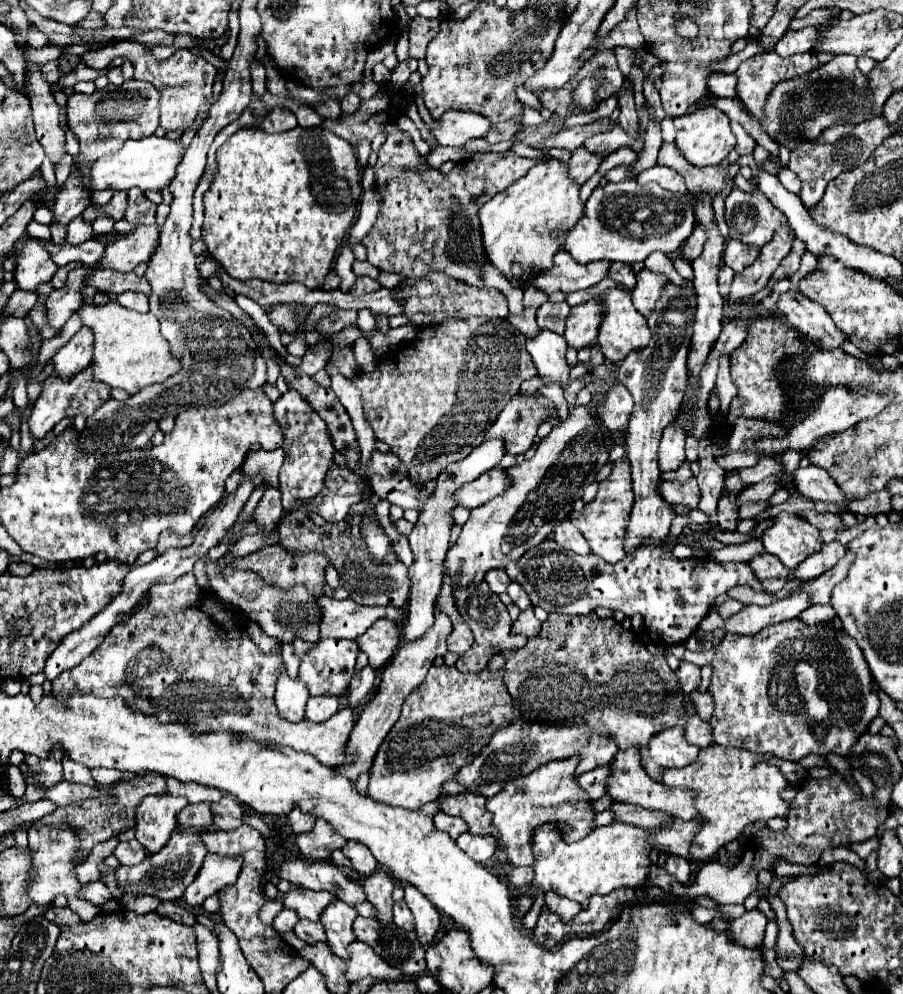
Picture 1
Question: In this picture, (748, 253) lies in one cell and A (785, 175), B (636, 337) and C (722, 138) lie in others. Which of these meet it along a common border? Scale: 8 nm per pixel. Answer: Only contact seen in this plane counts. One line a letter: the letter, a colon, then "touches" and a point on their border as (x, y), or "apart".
A: apart
B: apart
C: apart

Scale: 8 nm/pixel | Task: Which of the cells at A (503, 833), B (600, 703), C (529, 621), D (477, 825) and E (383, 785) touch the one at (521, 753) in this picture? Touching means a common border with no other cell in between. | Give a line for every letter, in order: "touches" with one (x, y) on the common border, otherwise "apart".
A: touches (538, 768)
B: touches (573, 725)
C: apart
D: touches (477, 793)
E: touches (476, 755)

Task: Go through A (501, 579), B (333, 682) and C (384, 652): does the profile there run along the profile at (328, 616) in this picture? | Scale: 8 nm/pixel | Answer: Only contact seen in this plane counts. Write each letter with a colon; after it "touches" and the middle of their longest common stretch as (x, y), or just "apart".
A: apart
B: touches (337, 638)
C: touches (375, 621)

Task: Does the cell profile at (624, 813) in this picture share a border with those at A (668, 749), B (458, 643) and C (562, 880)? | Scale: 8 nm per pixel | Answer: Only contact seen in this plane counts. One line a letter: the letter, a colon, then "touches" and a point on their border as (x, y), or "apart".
A: apart
B: apart
C: touches (630, 823)

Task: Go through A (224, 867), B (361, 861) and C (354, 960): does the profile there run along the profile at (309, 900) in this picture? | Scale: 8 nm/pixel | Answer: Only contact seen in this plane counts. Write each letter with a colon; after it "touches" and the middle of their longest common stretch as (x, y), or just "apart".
A: apart
B: apart
C: apart

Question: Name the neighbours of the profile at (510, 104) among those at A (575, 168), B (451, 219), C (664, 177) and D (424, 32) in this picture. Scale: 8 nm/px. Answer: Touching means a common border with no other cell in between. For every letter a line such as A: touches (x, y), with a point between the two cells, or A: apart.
A: apart
B: apart
C: apart
D: touches (432, 38)

